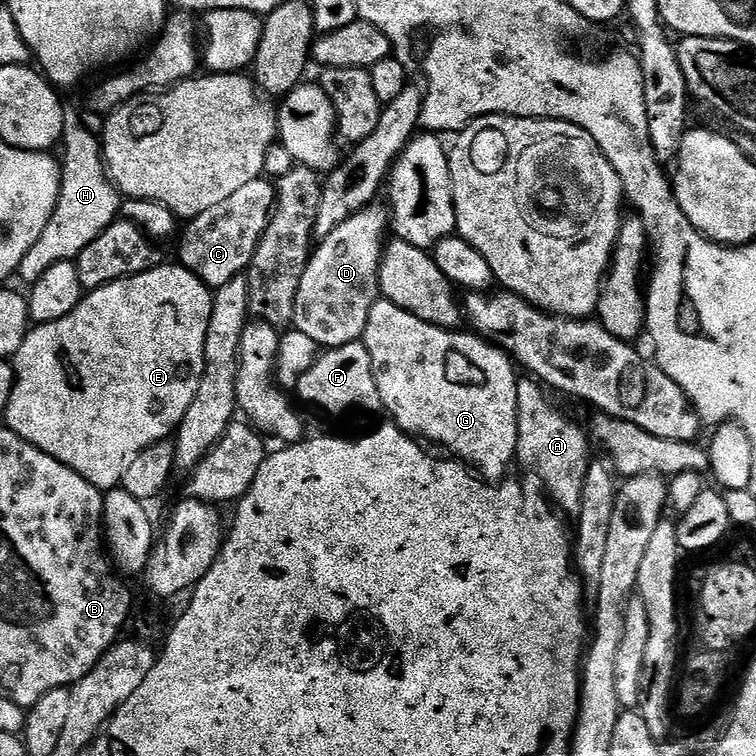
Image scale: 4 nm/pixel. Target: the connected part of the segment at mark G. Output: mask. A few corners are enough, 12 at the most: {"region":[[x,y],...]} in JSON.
{"region":[[381,298],[362,343],[396,427],[500,482],[518,372]]}

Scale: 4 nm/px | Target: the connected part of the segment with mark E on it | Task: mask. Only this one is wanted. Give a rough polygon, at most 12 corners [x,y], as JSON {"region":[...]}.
{"region":[[91,289],[14,357],[6,427],[101,490],[180,427],[213,289]]}

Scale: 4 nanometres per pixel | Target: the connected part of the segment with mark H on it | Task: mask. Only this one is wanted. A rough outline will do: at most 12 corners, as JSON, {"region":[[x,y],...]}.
{"region":[[64,114],[60,197],[19,279],[75,261],[121,215],[102,140]]}

